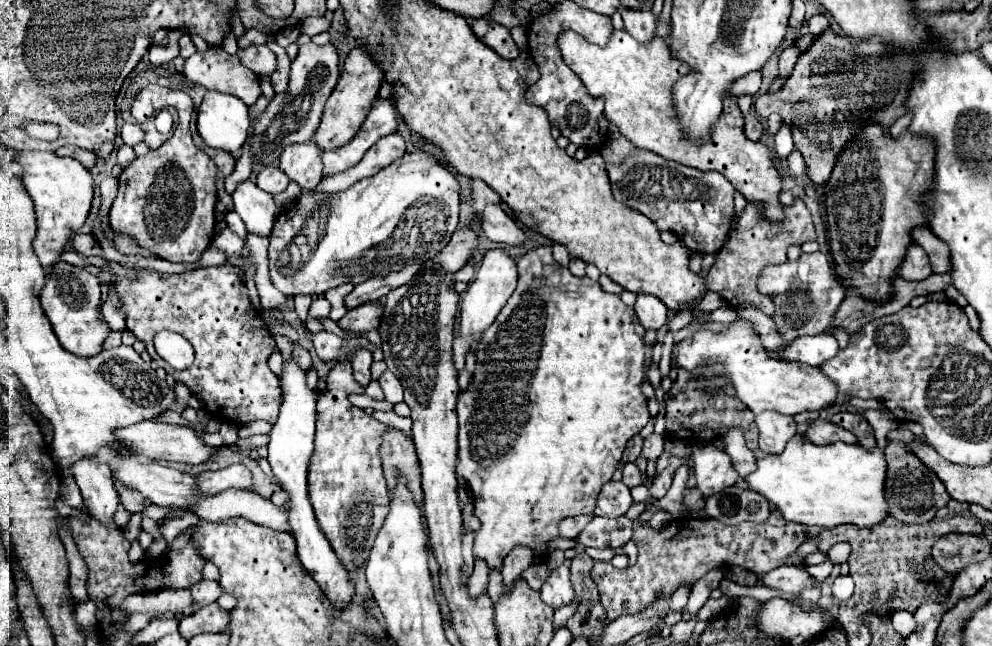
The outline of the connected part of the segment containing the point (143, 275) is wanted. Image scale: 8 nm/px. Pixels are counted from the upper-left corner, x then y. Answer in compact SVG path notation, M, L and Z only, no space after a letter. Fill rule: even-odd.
M226 263L226 265L204 267L204 269L196 269L196 271L180 273L180 275L158 273L154 269L142 269L142 267L134 267L132 271L136 271L134 279L118 275L112 287L122 303L120 311L126 315L126 329L134 337L138 337L140 341L146 343L146 351L158 363L158 367L164 367L164 371L168 375L172 375L174 381L184 383L192 395L196 395L200 401L204 401L202 407L206 411L212 411L210 415L220 423L246 425L246 423L260 421L260 419L264 419L268 423L276 423L282 393L280 393L278 377L268 369L268 357L276 349L276 341L268 335L260 313L256 313L250 305L248 289L246 289L244 281L240 279L240 267ZM162 329L180 333L180 335L184 335L184 339L188 339L192 343L192 347L196 351L196 359L188 369L176 371L176 369L164 365L164 361L156 355L152 337L156 331L162 331Z

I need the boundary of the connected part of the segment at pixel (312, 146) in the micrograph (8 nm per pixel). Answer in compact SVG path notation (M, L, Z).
M314 141L288 145L280 155L278 167L302 189L312 191L322 181L322 149Z

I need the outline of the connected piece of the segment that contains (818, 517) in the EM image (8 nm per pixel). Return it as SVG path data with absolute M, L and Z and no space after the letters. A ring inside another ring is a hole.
M794 435L778 455L762 455L756 471L744 477L748 489L766 497L786 521L832 529L842 523L872 527L880 523L888 505L884 501L886 459L882 449L864 451L860 445L814 445L804 435Z

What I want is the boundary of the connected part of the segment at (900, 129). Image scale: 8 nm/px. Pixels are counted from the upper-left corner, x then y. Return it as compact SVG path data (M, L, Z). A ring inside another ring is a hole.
M906 113L906 115L902 115L894 125L892 125L892 129L890 129L890 135L896 139L900 133L904 133L906 129L908 129L908 125L910 125L910 121L912 121L912 113Z

